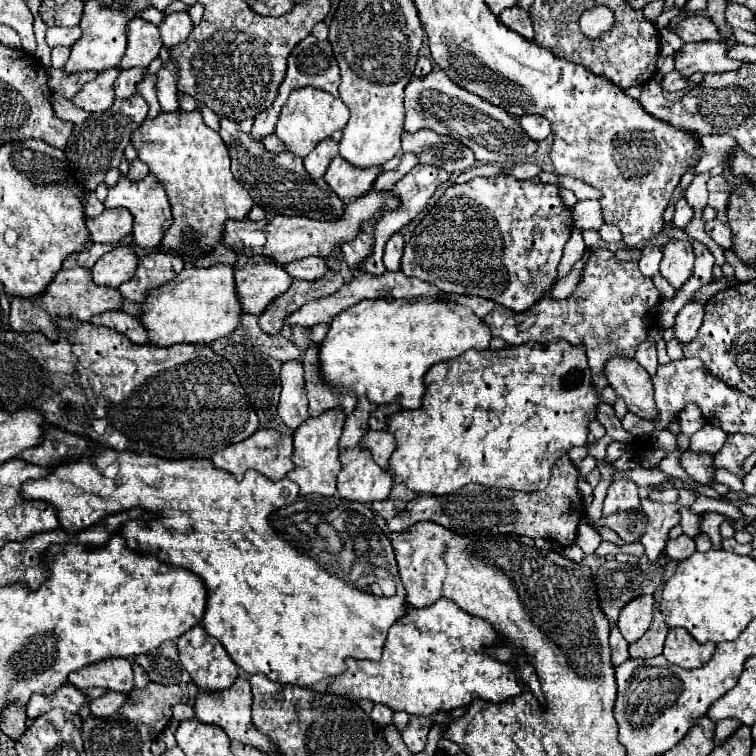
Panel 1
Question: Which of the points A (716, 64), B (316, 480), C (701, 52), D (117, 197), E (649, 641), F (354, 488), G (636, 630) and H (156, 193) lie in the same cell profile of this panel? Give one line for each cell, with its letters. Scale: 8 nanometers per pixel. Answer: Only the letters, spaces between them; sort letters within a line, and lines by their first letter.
A C
B
D H
E
F
G

